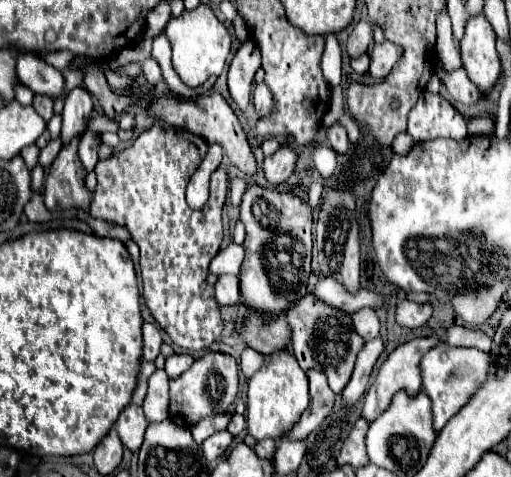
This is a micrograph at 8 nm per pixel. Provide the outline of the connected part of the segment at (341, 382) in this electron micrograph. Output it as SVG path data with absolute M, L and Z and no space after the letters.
M306 295L296 305L292 305L292 309L288 309L288 313L284 313L284 317L294 331L292 347L294 347L294 355L298 359L300 367L304 371L308 371L308 369L324 371L332 391L340 393L348 385L356 357L358 357L360 349L364 347L364 341L356 335L356 331L352 327L350 315L344 311L332 309L328 305L322 305L312 295Z

